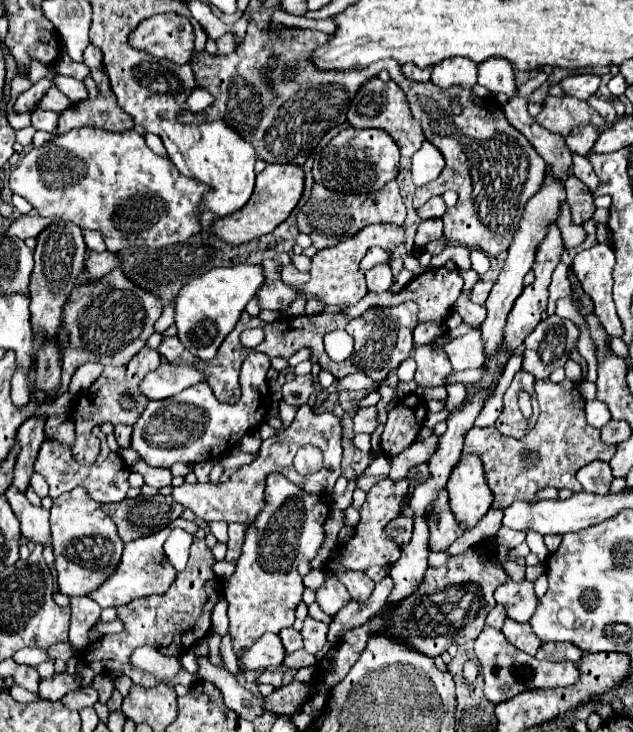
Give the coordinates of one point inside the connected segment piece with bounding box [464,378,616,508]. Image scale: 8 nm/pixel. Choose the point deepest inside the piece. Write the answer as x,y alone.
561,443

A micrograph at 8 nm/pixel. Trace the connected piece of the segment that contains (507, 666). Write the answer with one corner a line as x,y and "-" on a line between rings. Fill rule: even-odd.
486,626
480,636
476,638
474,652
482,664
486,688
484,694
494,704
504,702
528,688
554,688
554,686
570,686
578,680
578,668
572,662
550,662
550,660
538,660
526,652
520,652
516,646
512,646
504,634
496,628

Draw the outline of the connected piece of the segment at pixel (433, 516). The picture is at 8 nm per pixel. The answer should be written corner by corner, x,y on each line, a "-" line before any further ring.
440,490
436,500
430,504
428,512
428,530
430,530
430,548
434,552
446,550
458,536
464,534
464,528
454,518
450,506
448,506
448,492

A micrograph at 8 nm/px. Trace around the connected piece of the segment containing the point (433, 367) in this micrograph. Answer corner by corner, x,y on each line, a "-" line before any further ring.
434,344
416,346
414,360
416,360
414,380
418,386
442,386
444,378
452,372
446,352
436,348

